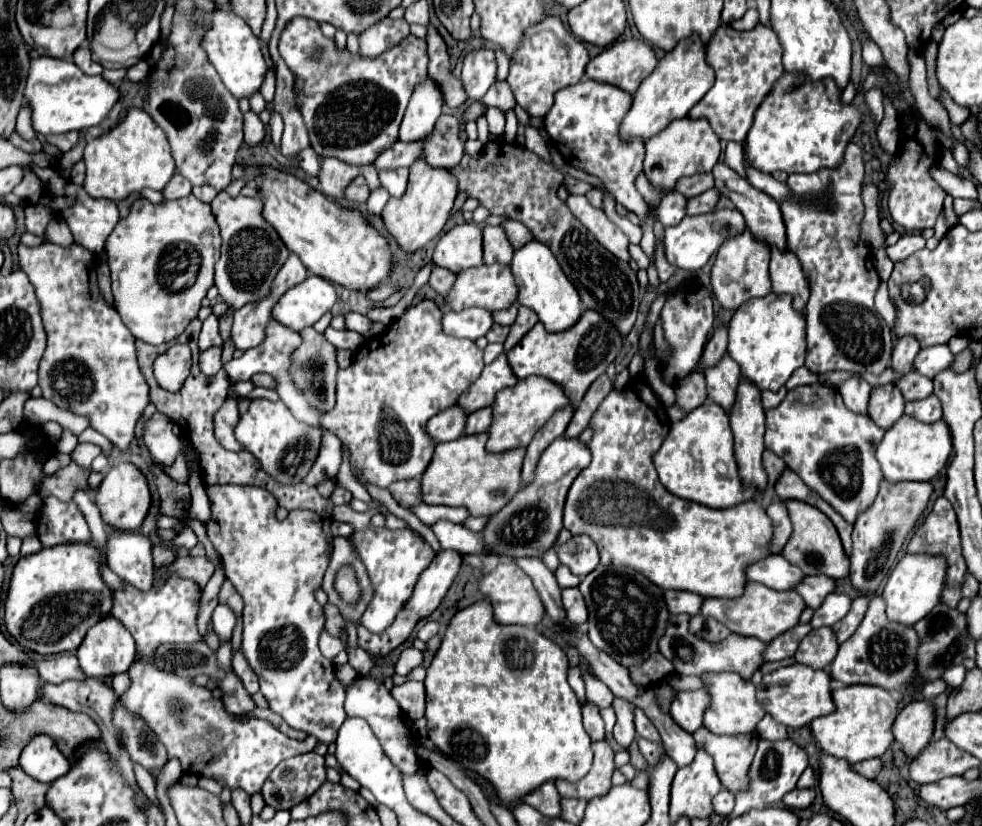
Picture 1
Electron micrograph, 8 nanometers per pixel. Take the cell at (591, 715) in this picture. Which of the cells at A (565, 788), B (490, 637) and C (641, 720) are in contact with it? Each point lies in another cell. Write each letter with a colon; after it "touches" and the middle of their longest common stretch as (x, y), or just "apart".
A: touches (599, 741)
B: touches (583, 726)
C: apart

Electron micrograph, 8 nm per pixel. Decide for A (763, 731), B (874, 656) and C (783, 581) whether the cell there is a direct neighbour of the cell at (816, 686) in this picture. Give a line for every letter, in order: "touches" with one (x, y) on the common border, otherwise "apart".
A: touches (776, 721)
B: touches (830, 676)
C: apart

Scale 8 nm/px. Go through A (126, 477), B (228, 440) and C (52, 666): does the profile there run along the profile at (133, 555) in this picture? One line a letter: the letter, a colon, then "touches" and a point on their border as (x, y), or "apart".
A: touches (123, 531)
B: apart
C: apart

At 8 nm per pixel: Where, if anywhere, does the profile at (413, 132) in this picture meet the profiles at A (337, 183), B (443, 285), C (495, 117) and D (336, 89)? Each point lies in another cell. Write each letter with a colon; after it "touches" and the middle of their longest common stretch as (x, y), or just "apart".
A: apart
B: apart
C: apart
D: touches (407, 106)

